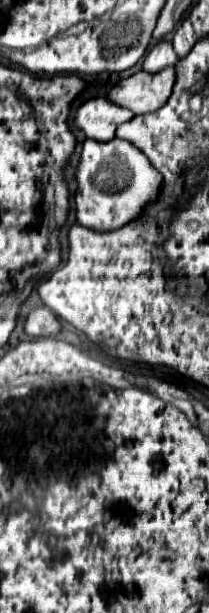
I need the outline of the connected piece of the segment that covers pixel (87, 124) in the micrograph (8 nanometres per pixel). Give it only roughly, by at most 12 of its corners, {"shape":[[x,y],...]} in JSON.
{"shape":[[98,97],[74,123],[88,139],[110,141],[134,115]]}

